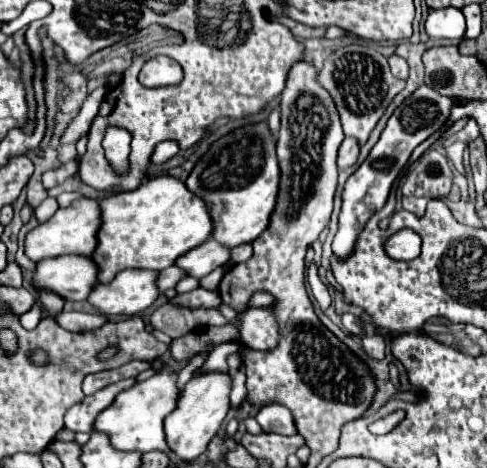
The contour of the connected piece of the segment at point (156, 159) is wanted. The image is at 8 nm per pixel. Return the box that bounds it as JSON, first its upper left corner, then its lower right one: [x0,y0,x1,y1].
[152,141,178,163]

